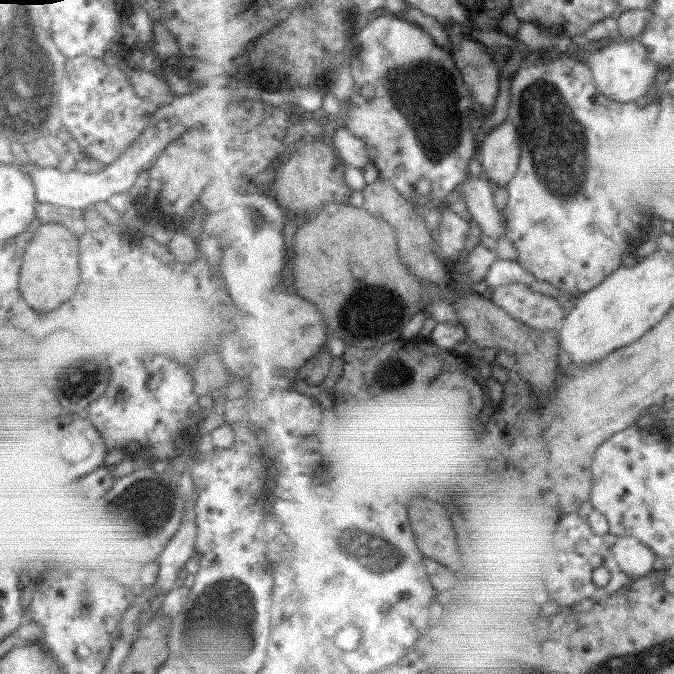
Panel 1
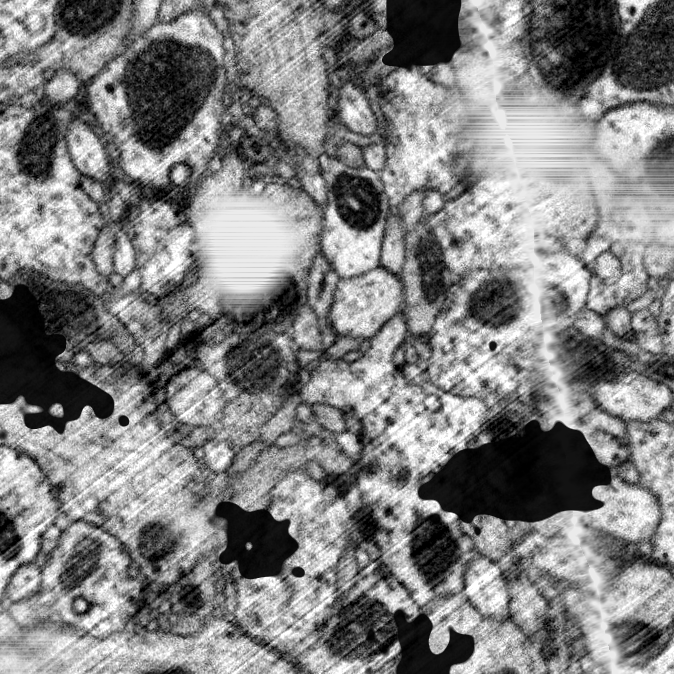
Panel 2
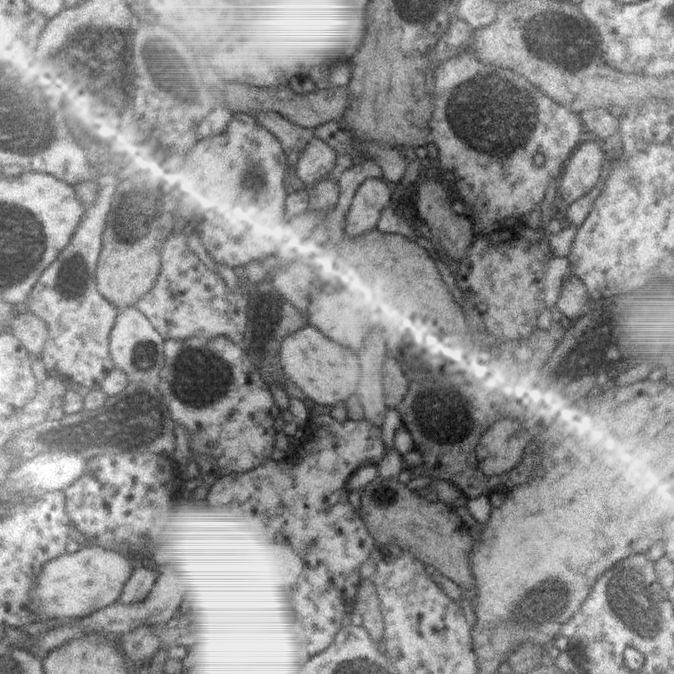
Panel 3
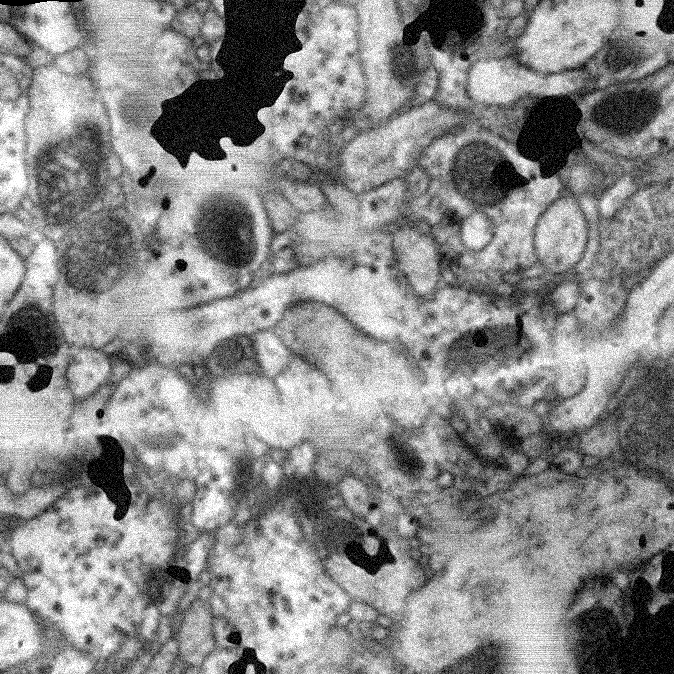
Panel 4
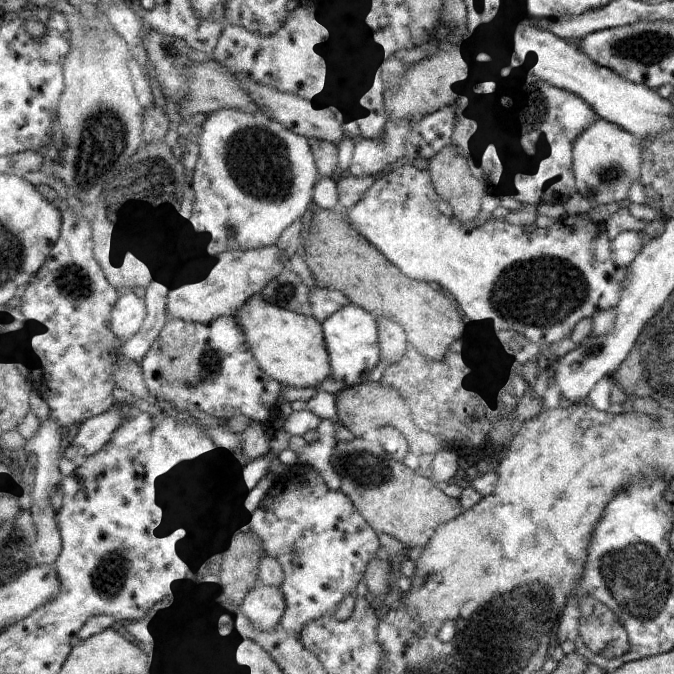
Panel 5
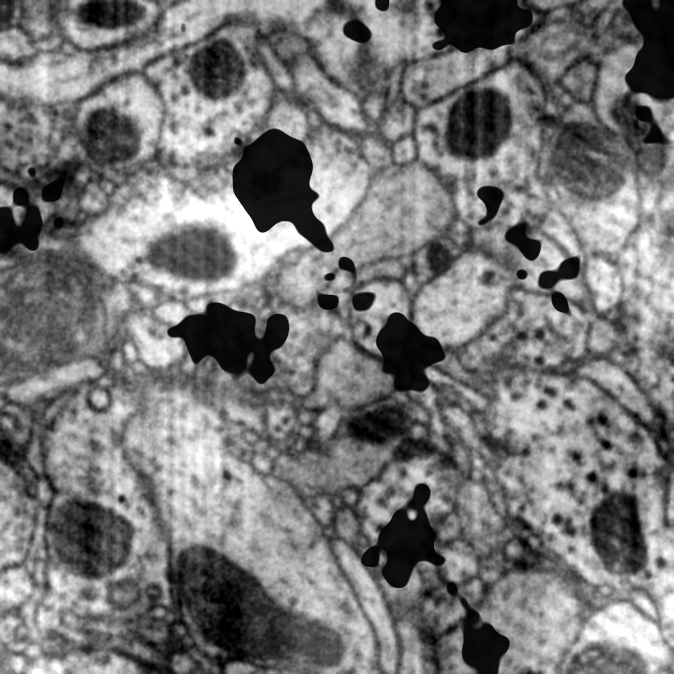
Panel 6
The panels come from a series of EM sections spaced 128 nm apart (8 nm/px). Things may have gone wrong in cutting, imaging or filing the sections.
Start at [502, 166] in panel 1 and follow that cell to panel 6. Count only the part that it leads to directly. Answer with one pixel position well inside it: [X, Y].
[119, 124]

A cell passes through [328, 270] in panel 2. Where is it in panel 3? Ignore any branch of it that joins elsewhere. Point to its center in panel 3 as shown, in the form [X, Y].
[373, 355]

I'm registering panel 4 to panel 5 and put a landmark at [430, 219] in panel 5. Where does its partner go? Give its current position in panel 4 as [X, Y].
[391, 283]

